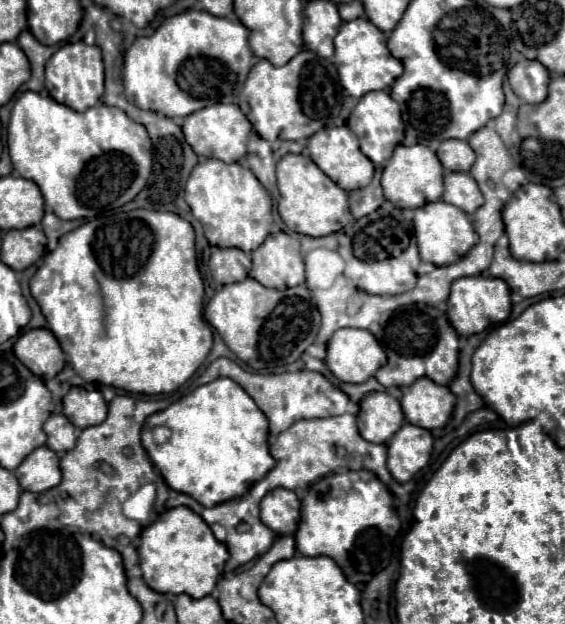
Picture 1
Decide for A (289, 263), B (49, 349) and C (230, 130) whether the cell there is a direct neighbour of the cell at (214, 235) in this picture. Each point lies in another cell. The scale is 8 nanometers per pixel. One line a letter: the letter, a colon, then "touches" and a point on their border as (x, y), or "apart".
A: touches (261, 243)
B: apart
C: touches (225, 162)

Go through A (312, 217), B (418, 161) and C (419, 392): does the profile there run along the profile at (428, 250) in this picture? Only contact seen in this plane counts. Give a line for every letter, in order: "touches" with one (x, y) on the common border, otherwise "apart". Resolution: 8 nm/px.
A: apart
B: touches (425, 204)
C: apart

